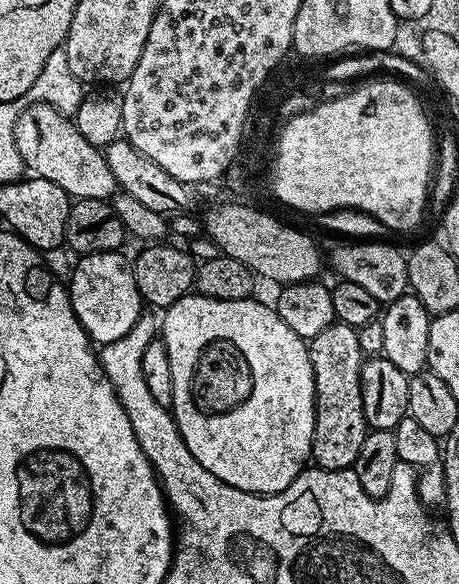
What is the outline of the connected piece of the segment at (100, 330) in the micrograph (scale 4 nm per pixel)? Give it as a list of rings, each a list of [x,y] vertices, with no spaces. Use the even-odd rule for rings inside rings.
[[[120,251],[91,252],[80,257],[73,268],[73,277],[67,280],[71,306],[94,345],[100,346],[123,338],[135,326],[143,311],[143,299],[136,288],[132,263]]]

